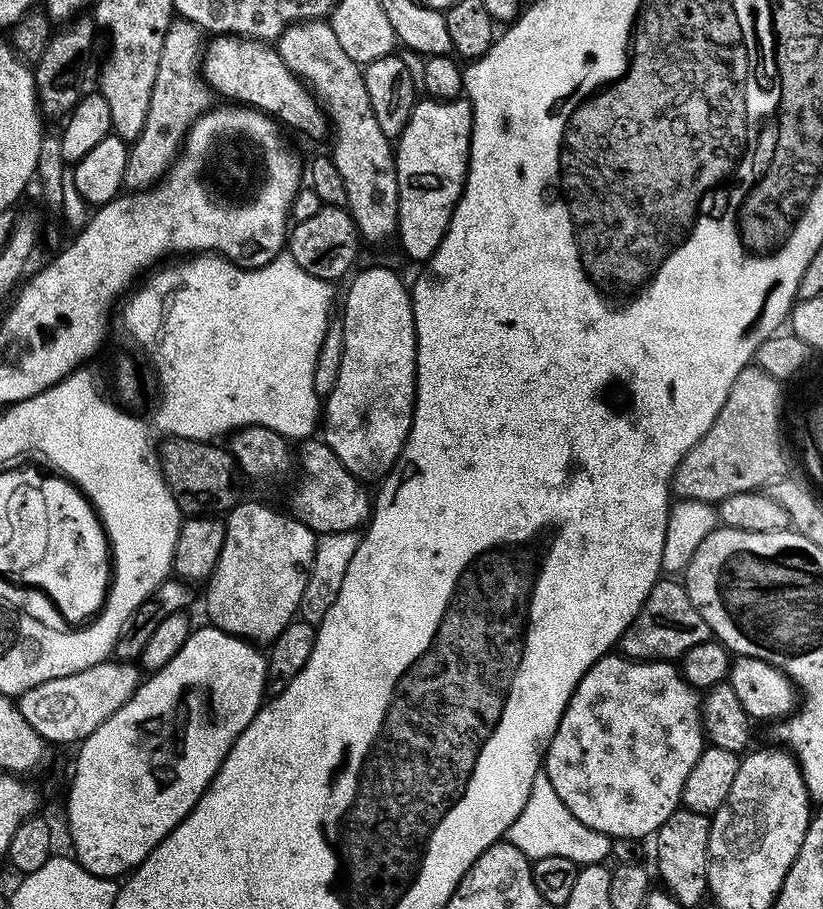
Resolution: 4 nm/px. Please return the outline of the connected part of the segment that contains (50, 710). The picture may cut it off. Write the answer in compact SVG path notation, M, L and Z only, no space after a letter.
M109 658L86 670L78 670L62 678L50 678L21 692L18 697L20 713L49 745L76 746L94 734L94 730L102 726L110 714L117 712L140 689L141 683L142 672L135 663Z

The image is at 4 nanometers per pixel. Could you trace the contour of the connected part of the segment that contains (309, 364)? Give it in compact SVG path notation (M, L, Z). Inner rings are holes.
M196 254L169 264L172 264L169 268L160 266L151 274L145 275L135 289L136 296L129 295L123 301L124 328L128 331L129 338L140 348L153 348L152 360L156 363L156 376L164 380L164 385L160 388L160 405L156 408L157 430L164 432L165 437L177 436L186 440L208 442L213 438L220 438L216 436L227 437L237 428L262 426L274 430L292 442L309 439L315 433L312 432L315 428L317 431L318 421L322 416L322 400L314 390L314 362L318 362L322 338L330 323L328 311L331 310L332 299L336 296L335 290L332 289L335 287L329 281L314 278L314 274L306 274L306 270L302 270L298 262L294 262L294 258L287 254L275 256L269 264L261 268L239 268L215 254Z

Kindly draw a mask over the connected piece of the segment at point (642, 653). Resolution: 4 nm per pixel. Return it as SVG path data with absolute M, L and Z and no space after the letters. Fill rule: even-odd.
M661 578L642 602L632 625L620 635L618 648L629 660L679 661L694 646L710 639L706 618L690 602L683 583L676 578Z

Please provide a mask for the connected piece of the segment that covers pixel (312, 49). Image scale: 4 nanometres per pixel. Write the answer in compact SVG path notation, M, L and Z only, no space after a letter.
M327 19L306 20L298 24L288 25L288 29L280 35L274 44L276 52L286 62L286 66L295 76L299 76L305 85L314 93L323 111L332 119L332 128L336 133L332 136L330 155L338 174L342 176L342 186L346 186L346 207L352 215L352 221L360 232L361 241L380 244L397 235L400 219L398 218L398 178L396 177L396 157L393 141L382 134L382 126L378 126L378 118L374 118L374 110L370 106L370 94L366 94L364 74L361 65L356 64L334 34L331 23Z

